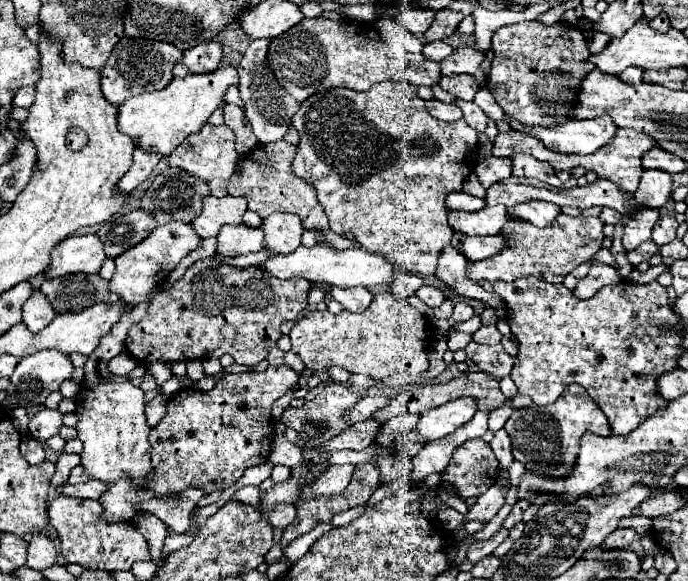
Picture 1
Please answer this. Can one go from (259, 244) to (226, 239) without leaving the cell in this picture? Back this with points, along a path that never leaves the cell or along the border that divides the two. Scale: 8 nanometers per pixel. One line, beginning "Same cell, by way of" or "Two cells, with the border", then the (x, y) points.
Same cell, by way of (242, 245)

